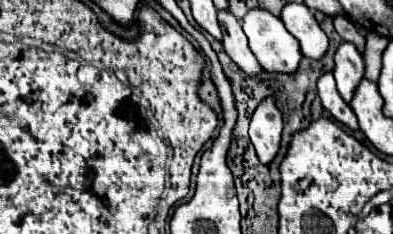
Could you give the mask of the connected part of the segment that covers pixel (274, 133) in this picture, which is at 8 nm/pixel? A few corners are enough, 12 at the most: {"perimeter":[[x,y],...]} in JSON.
{"perimeter":[[275,97],[257,105],[249,127],[261,163],[275,157],[283,129]]}

